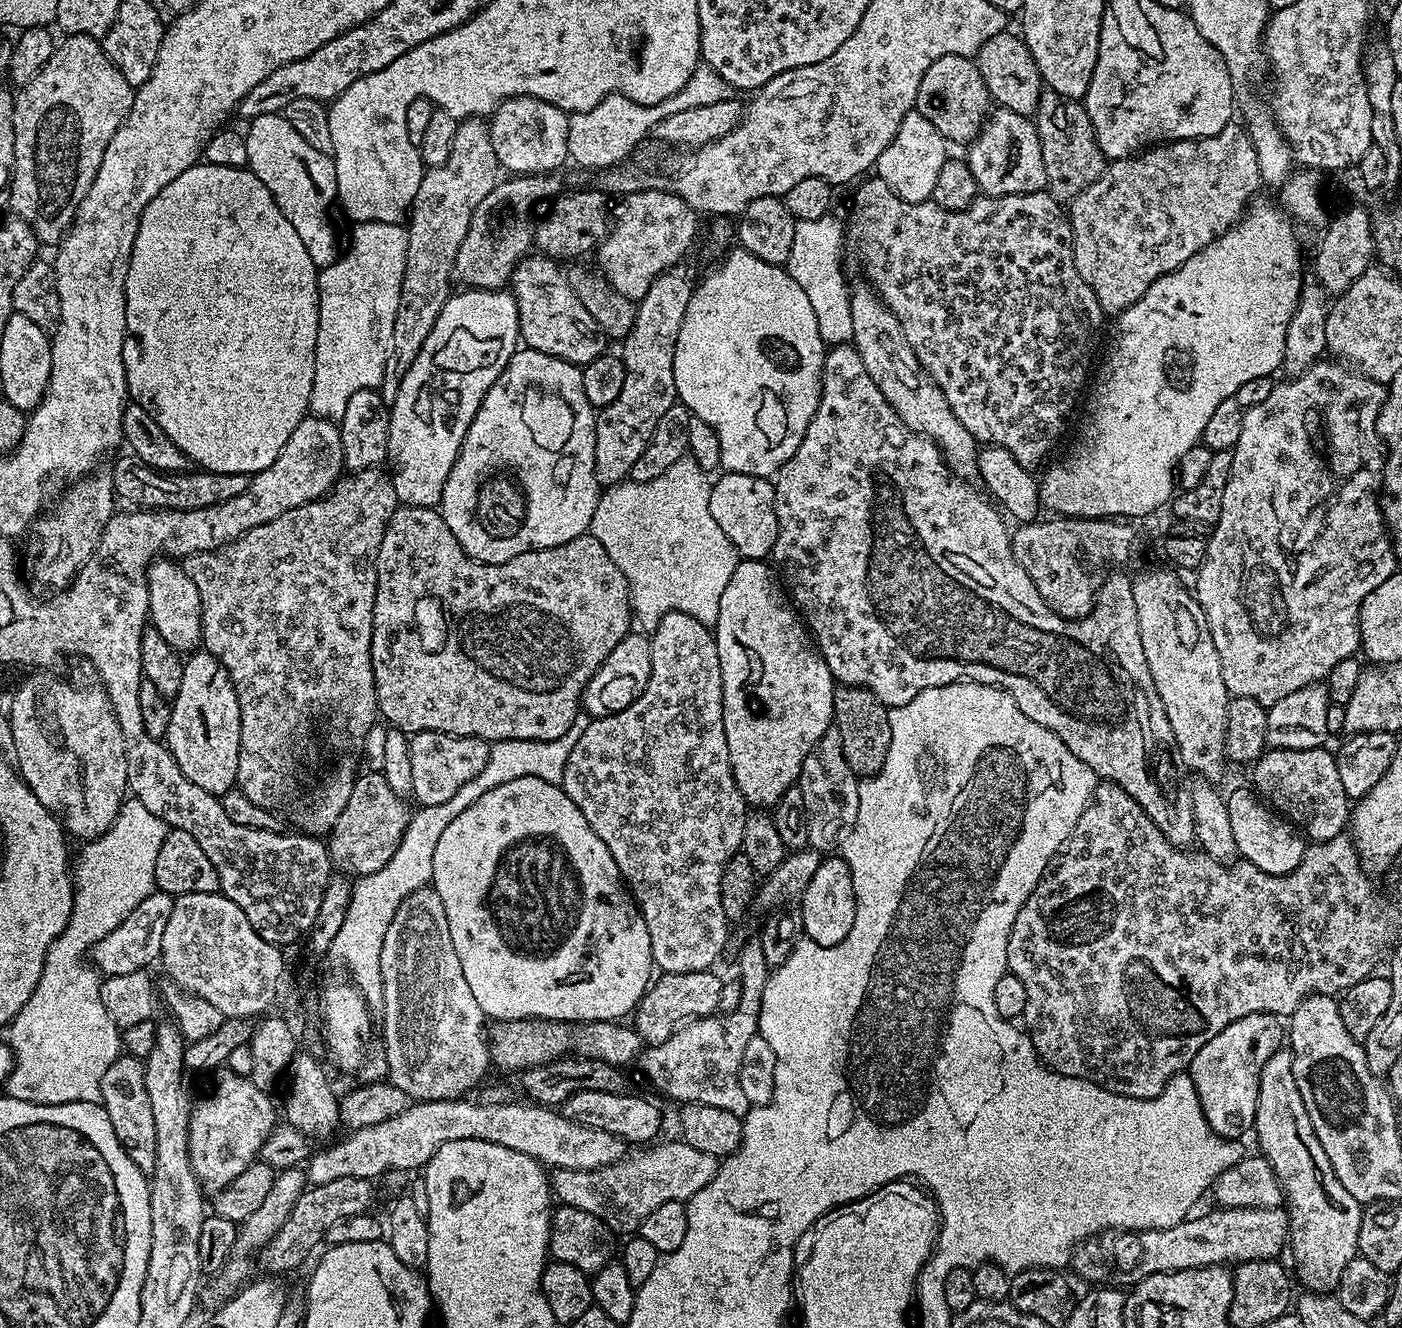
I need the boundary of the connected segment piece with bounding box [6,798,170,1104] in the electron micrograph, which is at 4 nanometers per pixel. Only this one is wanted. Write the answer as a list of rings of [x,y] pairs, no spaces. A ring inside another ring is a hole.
[[[128,798],[125,799],[123,806],[120,807],[120,812],[116,815],[116,821],[112,823],[110,830],[106,834],[99,836],[97,840],[87,841],[81,847],[84,849],[81,850],[80,857],[77,860],[75,857],[74,860],[74,906],[70,914],[70,922],[66,926],[66,930],[62,930],[62,934],[58,934],[58,938],[50,946],[46,962],[44,963],[42,978],[38,982],[34,994],[30,996],[30,1002],[26,1002],[26,1006],[22,1006],[22,1010],[10,1025],[10,1033],[12,1032],[10,1047],[16,1064],[8,1075],[7,1095],[18,1098],[22,1102],[34,1102],[35,1104],[69,1104],[70,1102],[90,1102],[95,1104],[100,1100],[102,1077],[106,1075],[106,1070],[110,1070],[110,1066],[115,1060],[122,1055],[122,1032],[121,1029],[116,1027],[116,1023],[112,1021],[110,1014],[106,1014],[106,1006],[102,1004],[102,994],[100,993],[102,973],[99,968],[89,963],[88,959],[98,941],[106,938],[110,934],[110,930],[115,930],[118,926],[122,926],[122,922],[126,922],[126,918],[136,909],[138,902],[142,902],[148,896],[151,896],[153,892],[157,891],[156,867],[158,866],[158,852],[162,850],[162,844],[169,830],[168,824],[162,822],[162,818],[158,818],[158,814],[150,814],[150,810],[146,810],[146,806],[142,806],[142,802],[138,802],[135,798]]]

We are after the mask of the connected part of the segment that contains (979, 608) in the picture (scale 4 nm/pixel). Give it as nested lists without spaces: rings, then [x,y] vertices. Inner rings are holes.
[[[851,343],[838,344],[825,351],[818,410],[814,410],[814,418],[806,430],[806,438],[802,438],[802,446],[798,446],[792,457],[777,470],[774,487],[778,538],[772,547],[771,559],[776,560],[777,569],[780,567],[784,571],[783,583],[814,637],[815,647],[823,656],[833,681],[849,688],[868,688],[889,709],[910,702],[910,698],[927,688],[961,682],[993,684],[1010,693],[1026,718],[1034,718],[1038,726],[1054,730],[1054,734],[1066,742],[1066,750],[1070,750],[1074,758],[1086,762],[1086,766],[1090,766],[1101,781],[1117,784],[1126,794],[1130,794],[1130,798],[1142,805],[1159,828],[1171,830],[1175,826],[1176,812],[1171,804],[1176,800],[1176,779],[1182,773],[1182,765],[1180,754],[1176,751],[1174,730],[1170,730],[1166,710],[1160,707],[1160,699],[1154,690],[1154,678],[1150,678],[1150,666],[1146,666],[1142,630],[1138,630],[1138,610],[1134,606],[1133,577],[1109,571],[1096,594],[1096,605],[1080,620],[1068,620],[1052,611],[1042,594],[1038,594],[1034,582],[1030,582],[1030,574],[1026,574],[1026,570],[1022,570],[1019,562],[1012,557],[1012,542],[1009,533],[1004,533],[1005,517],[998,511],[997,505],[986,498],[983,491],[975,492],[969,481],[955,476],[948,469],[936,443],[905,426],[902,418],[882,398],[882,390],[874,386],[874,378],[866,374],[866,366],[862,366],[862,358]]]

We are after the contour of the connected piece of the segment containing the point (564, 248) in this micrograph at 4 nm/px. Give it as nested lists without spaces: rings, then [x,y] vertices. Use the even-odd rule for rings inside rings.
[[[599,190],[593,192],[568,192],[555,197],[547,205],[548,213],[537,219],[534,224],[534,244],[543,255],[557,261],[571,261],[573,258],[584,258],[584,255],[595,253],[600,243],[607,238],[610,231],[609,193]]]

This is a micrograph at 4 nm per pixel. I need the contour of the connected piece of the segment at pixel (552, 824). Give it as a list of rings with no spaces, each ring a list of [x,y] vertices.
[[[527,776],[502,782],[502,786],[494,786],[494,790],[486,790],[486,794],[478,798],[478,802],[466,806],[466,810],[462,810],[462,814],[458,814],[458,818],[454,818],[454,822],[450,822],[446,830],[442,830],[438,846],[434,846],[431,887],[435,888],[438,898],[442,898],[446,922],[450,922],[450,938],[454,938],[454,950],[458,950],[458,958],[462,962],[462,974],[466,974],[466,982],[489,1021],[566,1020],[586,1024],[593,1024],[596,1020],[616,1022],[621,1019],[619,1016],[624,1016],[627,1012],[628,1015],[635,1013],[636,1003],[643,998],[653,979],[650,930],[646,930],[646,922],[632,893],[620,876],[610,850],[606,850],[606,842],[602,842],[602,838],[598,838],[594,830],[590,830],[586,814],[582,814],[582,810],[574,806],[561,785]]]

